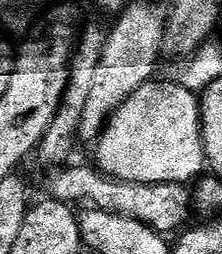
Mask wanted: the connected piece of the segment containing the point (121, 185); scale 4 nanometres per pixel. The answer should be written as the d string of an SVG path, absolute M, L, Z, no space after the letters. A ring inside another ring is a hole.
M94 166L55 169L47 179L47 191L56 203L68 203L72 209L113 213L141 221L160 235L170 236L170 231L179 233L188 226L193 216L193 191L186 183L130 183L103 174Z

